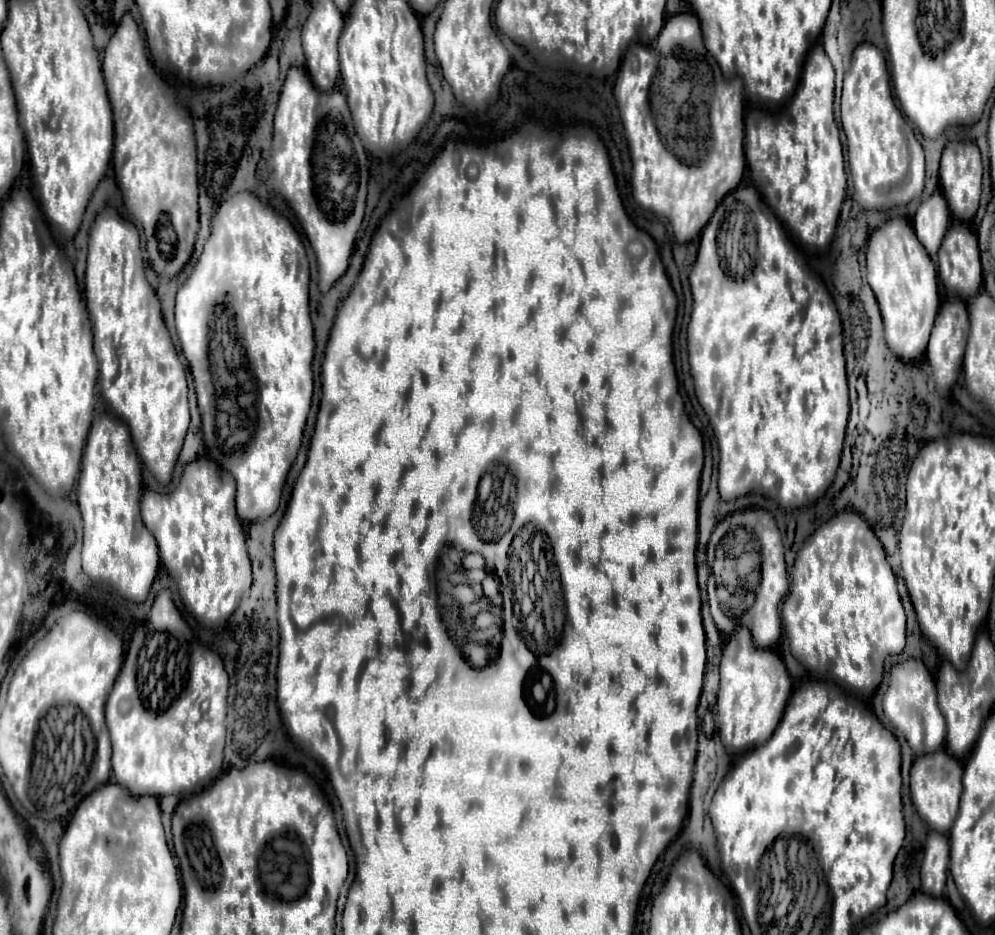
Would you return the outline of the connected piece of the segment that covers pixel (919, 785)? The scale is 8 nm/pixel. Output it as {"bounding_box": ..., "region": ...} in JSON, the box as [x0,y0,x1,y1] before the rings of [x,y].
{"bounding_box":[910,749,962,835],"region":[[[944,749],[918,757],[910,769],[910,793],[912,803],[926,825],[936,833],[948,835],[954,817],[958,815],[958,803],[962,795],[962,763],[956,757],[950,757],[950,753]]]}

